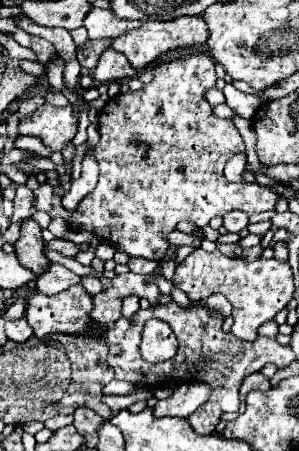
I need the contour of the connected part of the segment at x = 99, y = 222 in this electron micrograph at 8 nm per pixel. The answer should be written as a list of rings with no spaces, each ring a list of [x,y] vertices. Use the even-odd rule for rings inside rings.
[[[193,51],[185,59],[177,59],[153,69],[153,81],[141,91],[121,93],[107,101],[99,113],[99,133],[101,139],[93,151],[99,163],[99,181],[95,191],[91,191],[75,213],[67,213],[61,205],[63,189],[49,183],[35,189],[35,209],[45,211],[51,217],[61,217],[71,221],[71,229],[85,229],[103,241],[113,241],[113,245],[131,257],[145,257],[161,261],[167,253],[167,235],[175,229],[179,221],[193,221],[197,227],[205,227],[213,217],[223,217],[229,211],[245,211],[249,215],[275,209],[277,195],[269,187],[257,183],[231,183],[223,177],[225,163],[235,153],[245,153],[243,139],[233,123],[233,119],[219,119],[213,115],[205,93],[215,87],[215,65],[213,59],[203,51]]]

